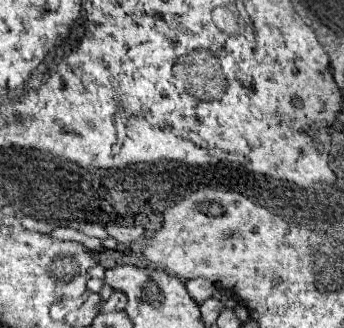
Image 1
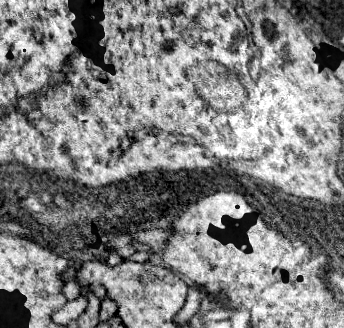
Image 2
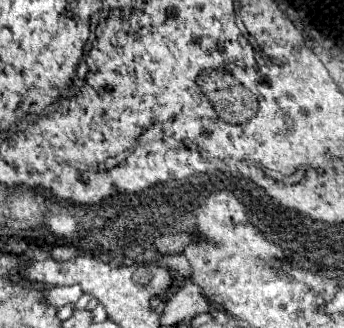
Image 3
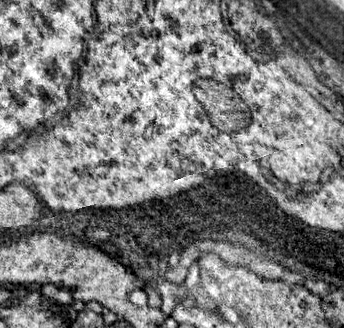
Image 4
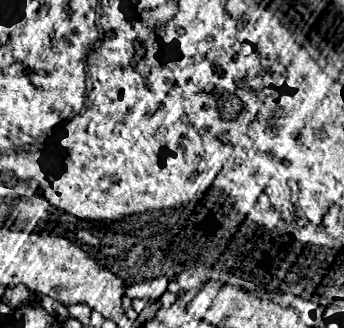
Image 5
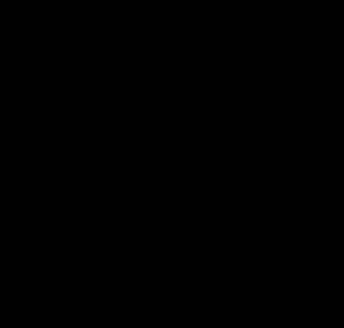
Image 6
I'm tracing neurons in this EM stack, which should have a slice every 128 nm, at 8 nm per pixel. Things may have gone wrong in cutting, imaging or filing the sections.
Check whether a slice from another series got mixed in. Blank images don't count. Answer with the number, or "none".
none

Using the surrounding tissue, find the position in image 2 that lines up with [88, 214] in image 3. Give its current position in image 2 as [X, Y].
[88, 214]

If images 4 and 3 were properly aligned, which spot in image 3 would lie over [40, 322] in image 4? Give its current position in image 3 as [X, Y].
[28, 325]

